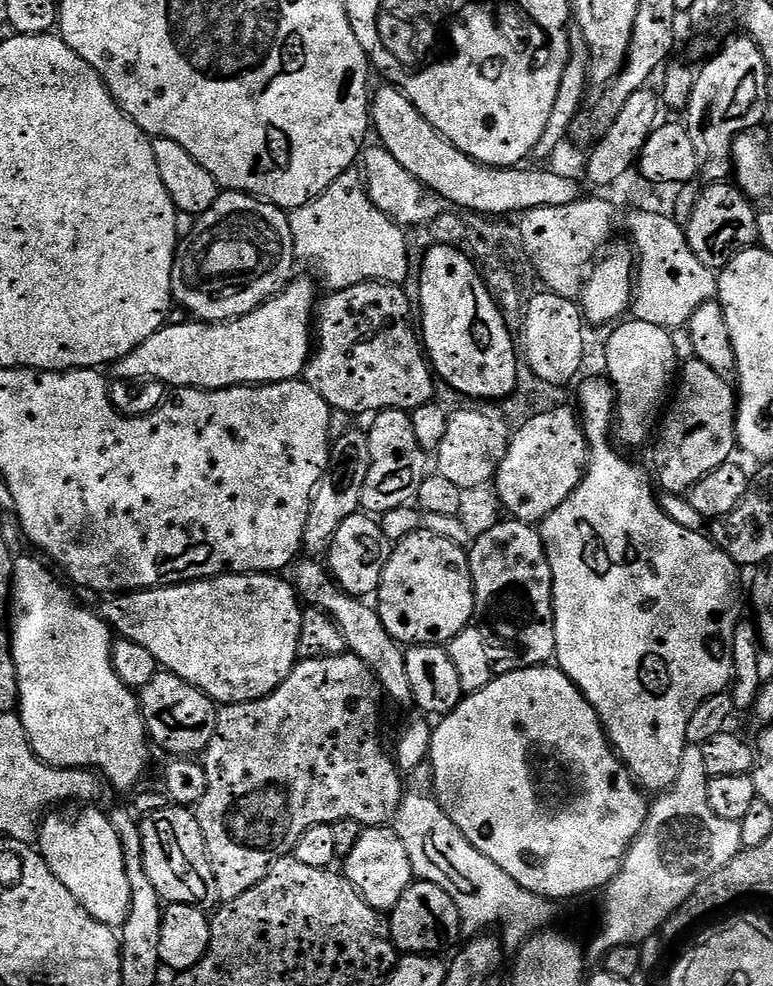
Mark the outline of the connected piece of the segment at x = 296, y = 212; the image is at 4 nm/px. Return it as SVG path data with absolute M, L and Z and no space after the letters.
M359 171L343 172L320 196L315 196L309 204L291 209L288 217L290 230L294 238L297 257L308 264L313 264L321 272L319 283L337 292L350 286L365 284L368 280L378 280L382 284L403 285L408 276L408 240L404 237L405 229L395 224L389 216L382 214L378 206L368 196L367 188L362 186Z

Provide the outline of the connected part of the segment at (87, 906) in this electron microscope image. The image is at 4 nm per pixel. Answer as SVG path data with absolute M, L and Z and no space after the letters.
M88 806L76 820L64 816L45 815L38 829L38 851L50 866L54 878L78 898L78 902L98 922L107 928L124 927L129 914L130 878L126 878L126 862L122 858L122 842L114 830L111 819L98 809Z

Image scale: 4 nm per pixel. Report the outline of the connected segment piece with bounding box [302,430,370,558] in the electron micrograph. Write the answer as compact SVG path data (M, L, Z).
M367 431L344 432L339 436L340 433L331 441L328 468L322 478L318 478L318 486L310 502L310 514L306 518L302 548L312 558L323 557L334 542L334 534L338 534L338 526L342 526L346 518L361 511L362 486L366 486L366 474L370 474L370 442Z

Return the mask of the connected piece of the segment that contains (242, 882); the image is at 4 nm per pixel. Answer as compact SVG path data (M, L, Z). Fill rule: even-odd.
M341 654L317 660L300 660L290 675L263 700L251 700L245 704L229 704L219 709L214 738L202 754L206 790L199 804L195 805L194 811L196 820L200 823L202 838L206 842L210 866L214 870L215 895L221 901L227 902L238 898L238 894L246 894L250 886L262 882L262 878L266 878L274 862L278 862L283 856L295 853L298 838L302 838L302 834L306 834L310 826L334 825L344 819L353 819L354 822L363 826L384 826L395 821L396 812L400 809L400 801L406 795L406 788L402 783L401 773L398 771L397 761L393 759L390 752L390 757L388 757L388 752L384 749L383 742L380 741L380 700L382 701L380 683L377 682L375 674L368 669L366 662L362 662L351 654Z

